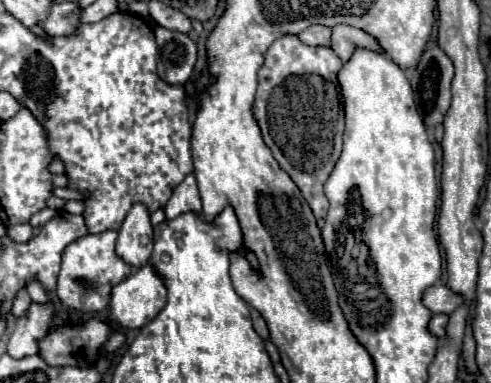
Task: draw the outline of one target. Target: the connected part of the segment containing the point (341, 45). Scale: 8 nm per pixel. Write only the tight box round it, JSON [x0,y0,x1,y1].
[330,24,380,62]

